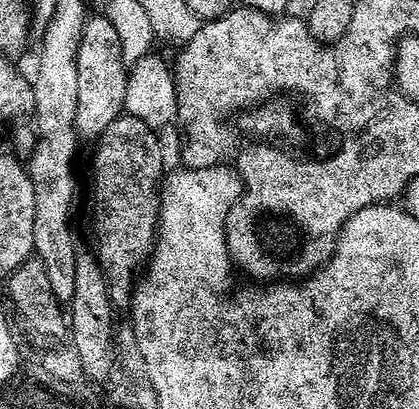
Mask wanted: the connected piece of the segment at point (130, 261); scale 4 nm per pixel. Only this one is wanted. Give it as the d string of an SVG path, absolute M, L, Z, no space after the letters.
M121 115L102 133L94 142L95 154L91 157L91 197L95 200L93 209L93 235L95 237L94 256L101 266L103 273L132 273L135 277L142 270L142 267L150 260L151 251L157 236L159 216L159 187L165 176L163 169L163 145L159 142L160 134L151 129L141 119L133 116Z

